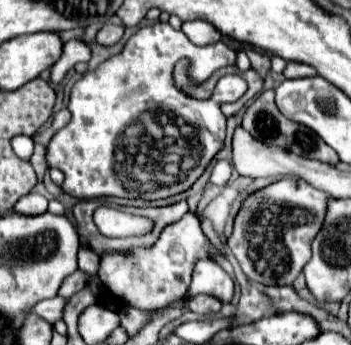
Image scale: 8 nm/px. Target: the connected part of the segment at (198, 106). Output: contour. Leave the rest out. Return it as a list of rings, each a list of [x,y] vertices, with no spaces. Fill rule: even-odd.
[[[154,23],[136,31],[120,53],[106,59],[98,69],[82,75],[72,87],[68,109],[72,119],[62,127],[46,145],[46,161],[64,173],[62,191],[76,199],[98,199],[98,197],[126,197],[126,199],[164,199],[186,191],[206,169],[212,157],[222,149],[226,135],[226,117],[220,111],[216,99],[196,101],[182,95],[172,85],[172,67],[176,61],[204,59],[206,63],[234,65],[236,51],[226,47],[222,41],[206,47],[192,45],[182,31],[172,29],[168,23]],[[146,111],[174,113],[184,123],[196,129],[196,145],[200,147],[198,163],[186,173],[186,177],[172,185],[158,185],[154,181],[142,181],[134,175],[134,149],[138,141],[132,141],[144,127],[140,115]]]

